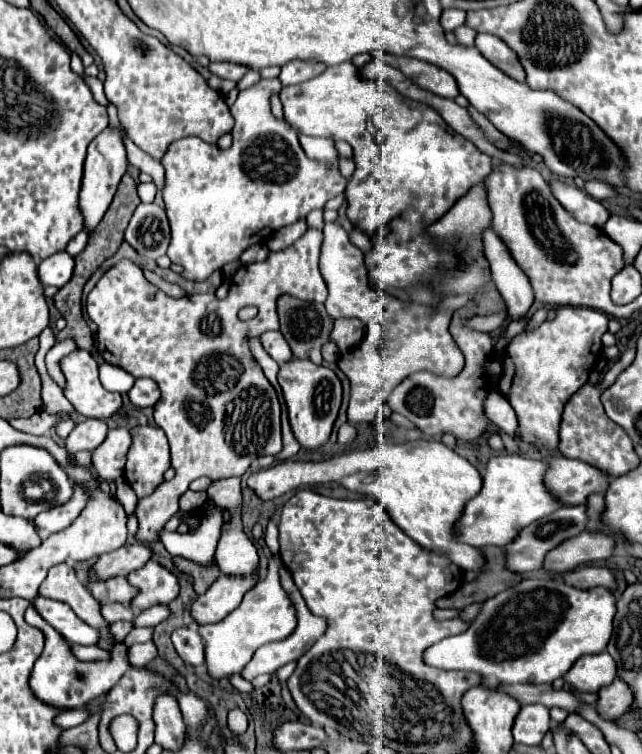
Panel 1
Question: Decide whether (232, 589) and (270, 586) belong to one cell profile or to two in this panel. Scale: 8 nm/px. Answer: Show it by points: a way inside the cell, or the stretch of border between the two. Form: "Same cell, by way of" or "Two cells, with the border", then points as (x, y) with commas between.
Two cells, with the border (195, 626), (215, 624), (223, 620), (239, 606), (239, 603), (242, 603), (244, 596), (260, 580), (265, 578), (266, 571)

